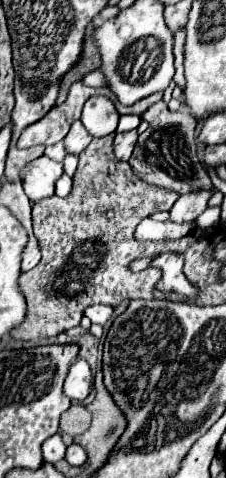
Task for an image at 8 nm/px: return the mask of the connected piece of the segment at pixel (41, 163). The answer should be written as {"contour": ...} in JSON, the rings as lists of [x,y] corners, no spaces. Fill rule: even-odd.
{"contour":[[[47,155],[23,167],[23,189],[31,201],[41,201],[55,193],[55,181],[63,175],[63,163]]]}

